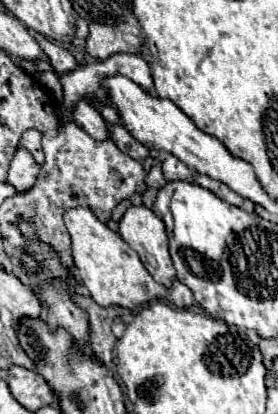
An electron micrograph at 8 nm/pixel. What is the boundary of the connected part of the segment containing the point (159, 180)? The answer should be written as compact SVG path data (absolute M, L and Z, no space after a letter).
M151 167L151 171L147 173L145 177L145 183L147 187L153 187L153 189L161 189L167 181L163 179L163 173L161 173L161 167Z

